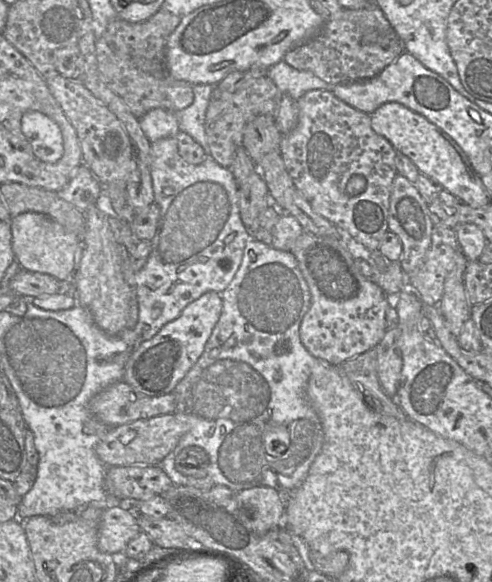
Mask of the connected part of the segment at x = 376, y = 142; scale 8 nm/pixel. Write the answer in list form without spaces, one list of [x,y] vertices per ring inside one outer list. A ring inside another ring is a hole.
[[[312,89],[307,91],[303,96],[296,100],[298,107],[298,121],[295,128],[287,135],[283,136],[279,146],[279,151],[284,160],[285,168],[292,179],[295,187],[307,199],[312,209],[330,221],[340,232],[344,232],[355,241],[365,246],[368,250],[376,250],[379,247],[383,236],[388,232],[388,215],[390,205],[390,194],[393,180],[397,175],[395,160],[397,151],[392,144],[383,136],[377,134],[371,127],[371,116],[368,113],[357,110],[346,102],[337,98],[330,90],[326,89]],[[356,175],[362,175],[367,180],[365,190],[357,196],[349,196],[346,193],[346,186],[349,180]]]

